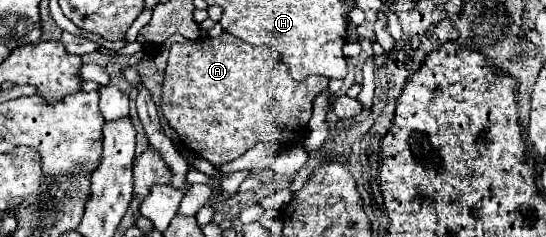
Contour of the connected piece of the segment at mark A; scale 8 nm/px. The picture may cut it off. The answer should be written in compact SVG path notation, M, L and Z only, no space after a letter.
M223 31L215 39L199 37L195 41L171 45L163 81L161 113L191 153L207 159L215 169L219 169L221 165L235 161L261 141L279 147L285 143L287 147L301 143L309 133L307 125L313 115L313 101L327 87L327 83L329 79L317 75L305 79L303 83L295 83L295 79L291 79L289 75L287 65L281 61L281 55L273 47L249 45Z

